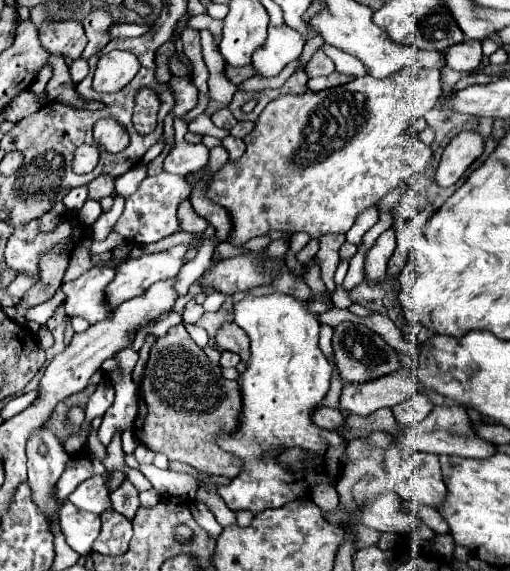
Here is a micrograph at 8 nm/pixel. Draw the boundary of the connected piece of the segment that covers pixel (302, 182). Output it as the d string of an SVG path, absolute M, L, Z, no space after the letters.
M406 66L404 70L396 72L396 74L390 74L388 78L372 78L370 74L362 76L362 78L354 78L352 82L348 84L342 84L342 86L336 86L336 88L328 88L328 90L322 90L322 92L304 92L300 96L282 96L282 98L276 98L272 100L264 110L262 114L258 116L256 120L256 128L244 138L246 142L246 152L242 154L240 160L236 162L226 162L220 172L214 176L210 188L208 188L208 196L218 202L220 206L224 206L230 214L232 214L232 222L234 222L234 230L230 234L230 242L232 244L244 244L248 242L250 238L254 236L264 236L268 234L270 230L292 230L292 232L306 232L310 234L312 238L320 238L324 234L346 234L352 224L356 222L356 216L368 208L374 208L378 206L378 202L388 194L392 192L398 184L406 182L408 178L412 178L414 174L422 172L432 156L432 150L430 146L422 144L416 136L410 134L410 126L412 122L418 118L418 116L424 116L434 104L436 100L440 98L442 94L442 86L440 86L440 70L426 70L426 68L410 68Z

